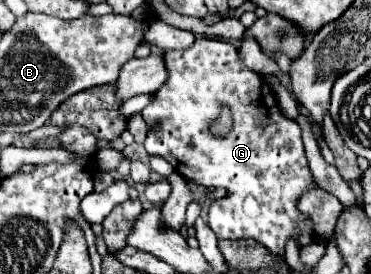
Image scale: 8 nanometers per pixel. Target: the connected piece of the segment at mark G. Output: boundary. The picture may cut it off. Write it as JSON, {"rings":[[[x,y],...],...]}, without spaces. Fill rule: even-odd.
{"rings":[[[198,36],[188,50],[168,50],[166,68],[170,74],[168,82],[144,108],[144,120],[148,124],[160,122],[162,128],[154,134],[148,132],[144,146],[150,156],[162,156],[184,178],[200,186],[222,186],[228,190],[228,195],[214,202],[208,210],[208,226],[214,234],[220,238],[254,238],[276,256],[284,256],[288,240],[298,242],[298,248],[312,244],[316,240],[312,222],[298,210],[296,202],[316,182],[304,154],[300,126],[282,114],[276,94],[272,94],[264,76],[244,66],[232,42],[204,36]],[[222,106],[228,106],[232,112],[232,128],[228,134],[216,136],[210,132],[210,126],[220,118]]]}

